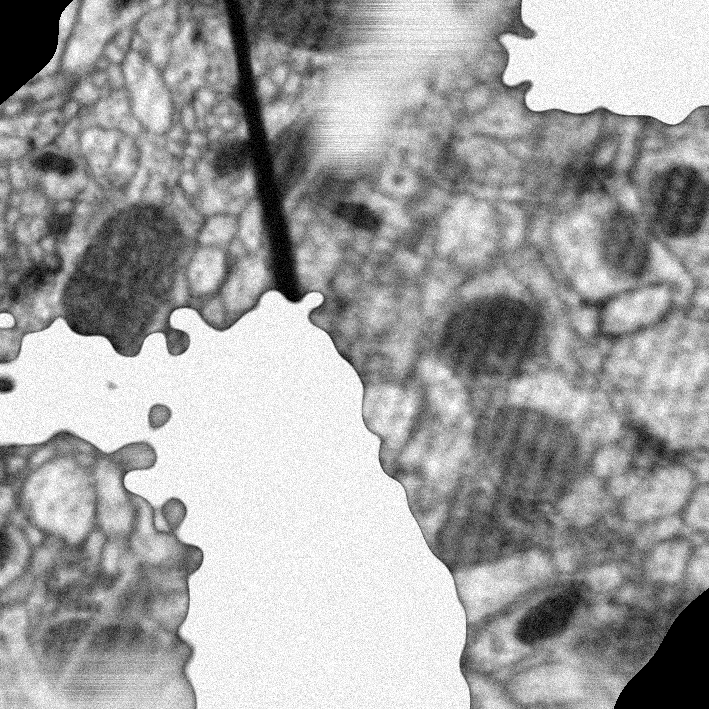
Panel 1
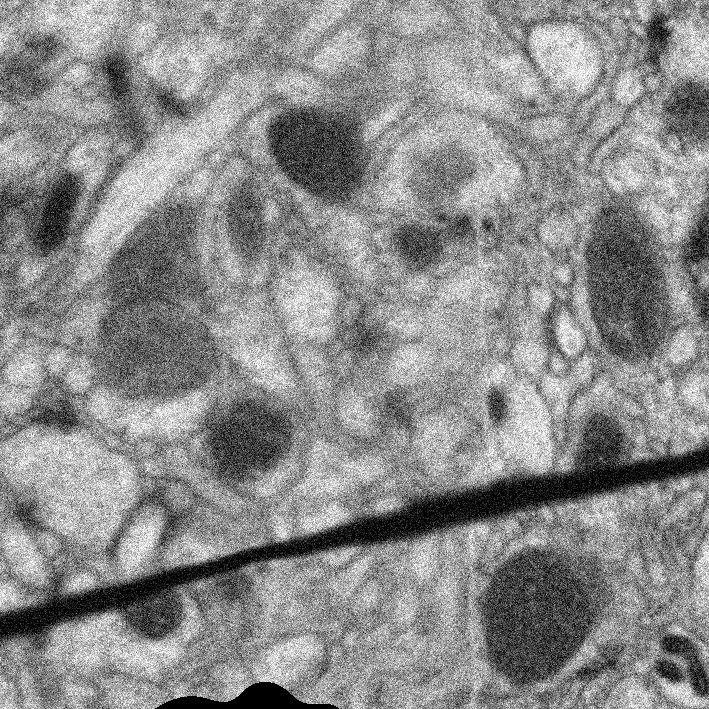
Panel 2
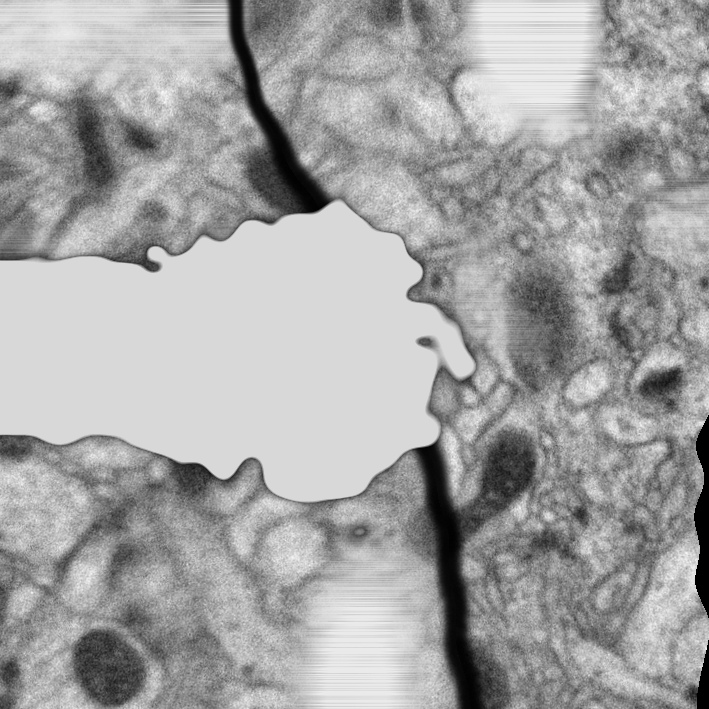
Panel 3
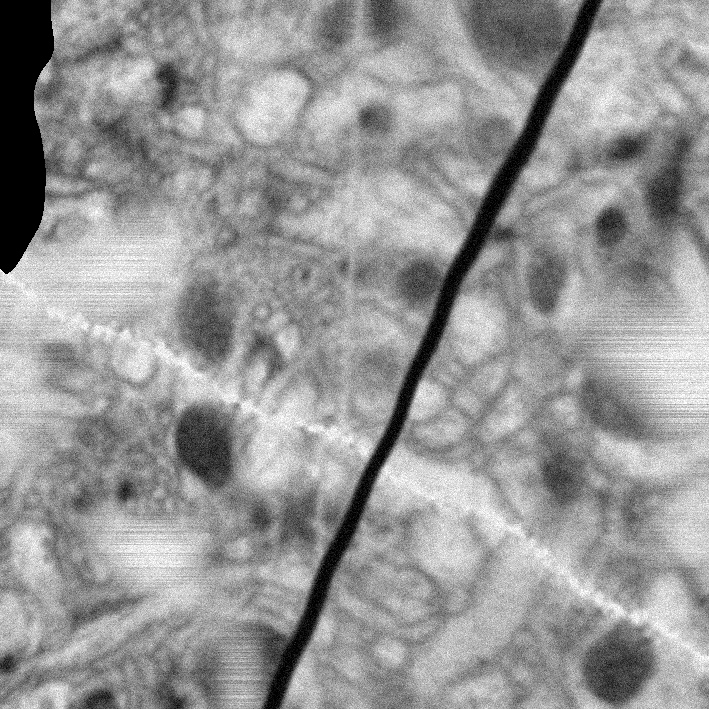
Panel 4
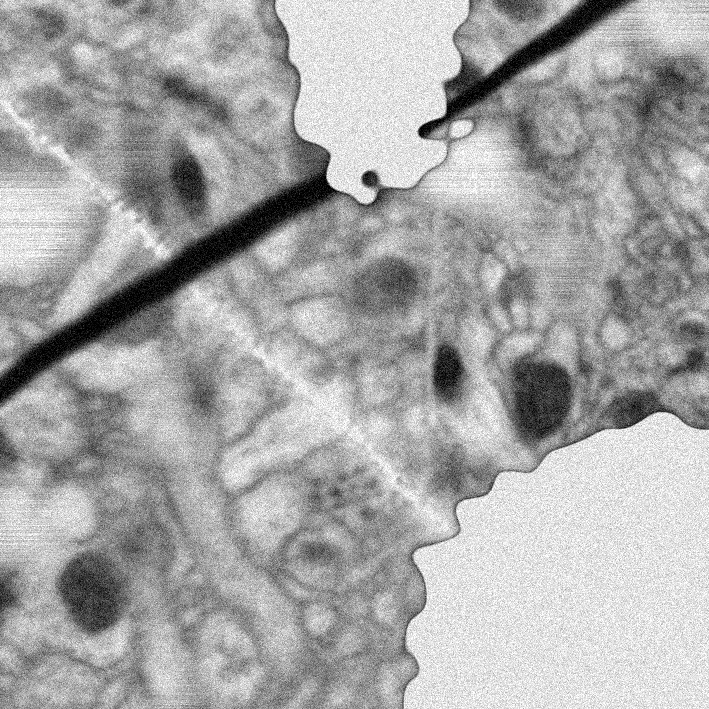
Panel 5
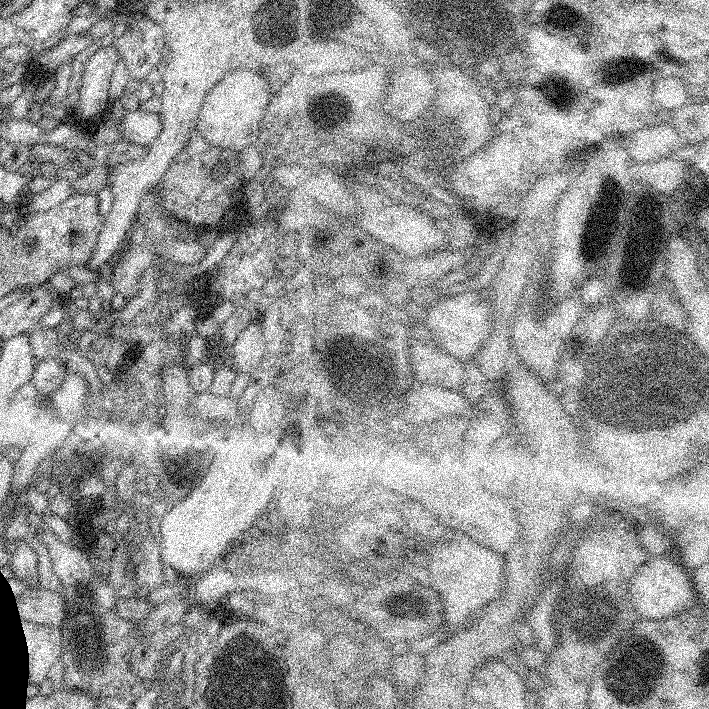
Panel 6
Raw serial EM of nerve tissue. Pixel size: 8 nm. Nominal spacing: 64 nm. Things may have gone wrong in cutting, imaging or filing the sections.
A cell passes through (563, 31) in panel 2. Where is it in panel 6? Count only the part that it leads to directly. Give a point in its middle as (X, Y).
(228, 113)

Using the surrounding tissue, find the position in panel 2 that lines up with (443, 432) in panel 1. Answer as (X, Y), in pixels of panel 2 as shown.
(240, 328)

